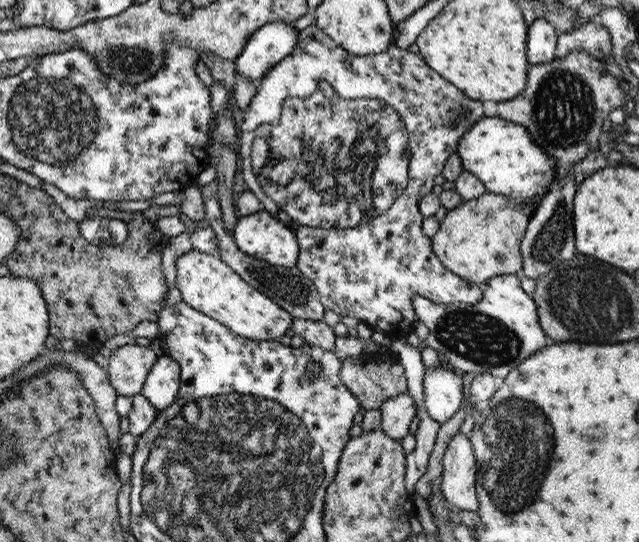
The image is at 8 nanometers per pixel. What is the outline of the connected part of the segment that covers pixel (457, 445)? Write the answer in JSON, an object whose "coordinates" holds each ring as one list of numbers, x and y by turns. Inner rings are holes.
{"coordinates":[[460,432,455,434,447,444,441,464,439,486,445,501,457,511,478,511,475,488,478,468,469,436]]}

